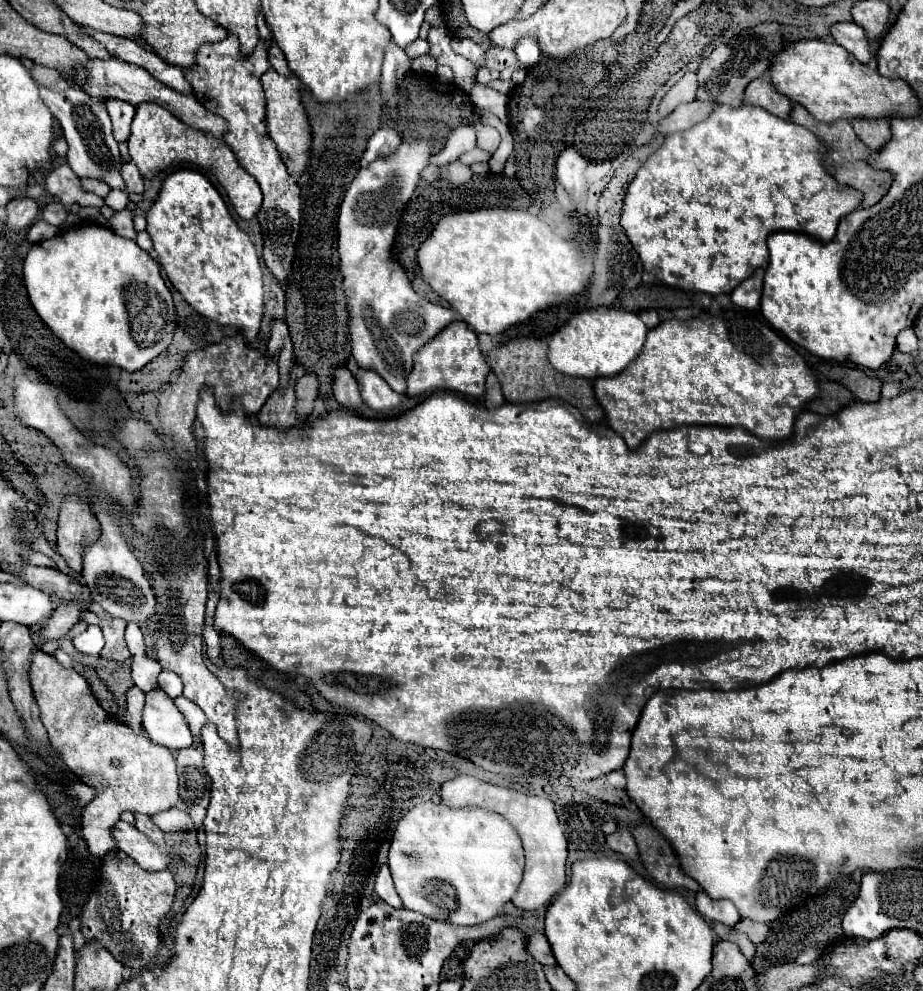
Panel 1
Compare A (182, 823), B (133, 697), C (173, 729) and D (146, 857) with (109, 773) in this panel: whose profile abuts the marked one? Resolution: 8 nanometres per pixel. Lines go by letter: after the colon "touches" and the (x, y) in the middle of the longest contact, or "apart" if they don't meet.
A: touches (164, 810)
B: touches (131, 728)
C: touches (158, 743)
D: touches (112, 833)

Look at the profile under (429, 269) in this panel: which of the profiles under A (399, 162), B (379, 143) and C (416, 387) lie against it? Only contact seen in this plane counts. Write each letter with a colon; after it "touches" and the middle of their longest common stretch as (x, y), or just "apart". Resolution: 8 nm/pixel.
A: touches (452, 308)
B: apart
C: touches (468, 325)

